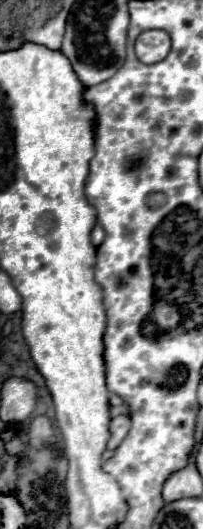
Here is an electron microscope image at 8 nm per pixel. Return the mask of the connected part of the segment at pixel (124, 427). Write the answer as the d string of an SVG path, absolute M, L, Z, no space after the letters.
M120 415L120 417L114 417L110 421L110 439L108 439L108 449L116 449L120 445L120 441L126 437L130 429L130 417L128 415Z

